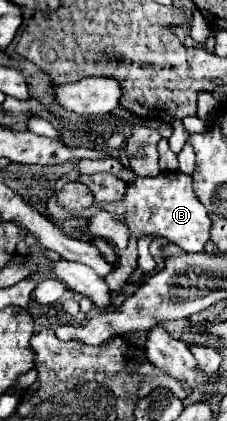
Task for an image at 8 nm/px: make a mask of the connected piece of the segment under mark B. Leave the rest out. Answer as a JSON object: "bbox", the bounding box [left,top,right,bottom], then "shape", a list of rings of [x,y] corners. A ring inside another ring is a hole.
{"bbox":[104,171,210,253],"shape":[[[180,171],[160,173],[156,177],[140,177],[128,185],[124,201],[110,203],[104,209],[118,217],[126,215],[130,237],[142,237],[150,233],[162,235],[182,247],[186,253],[200,253],[210,239],[210,215],[192,189],[192,177]]]}

